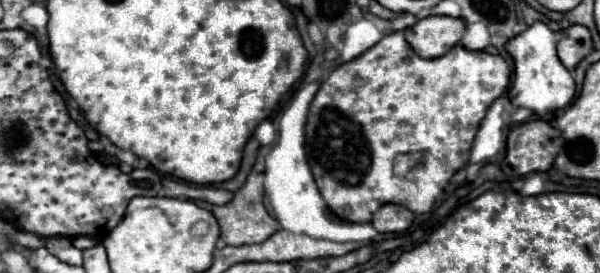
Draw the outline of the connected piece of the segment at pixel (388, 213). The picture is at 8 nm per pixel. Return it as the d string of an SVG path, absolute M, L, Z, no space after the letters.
M385 205L373 215L373 227L379 233L399 233L409 229L413 213L401 205Z

